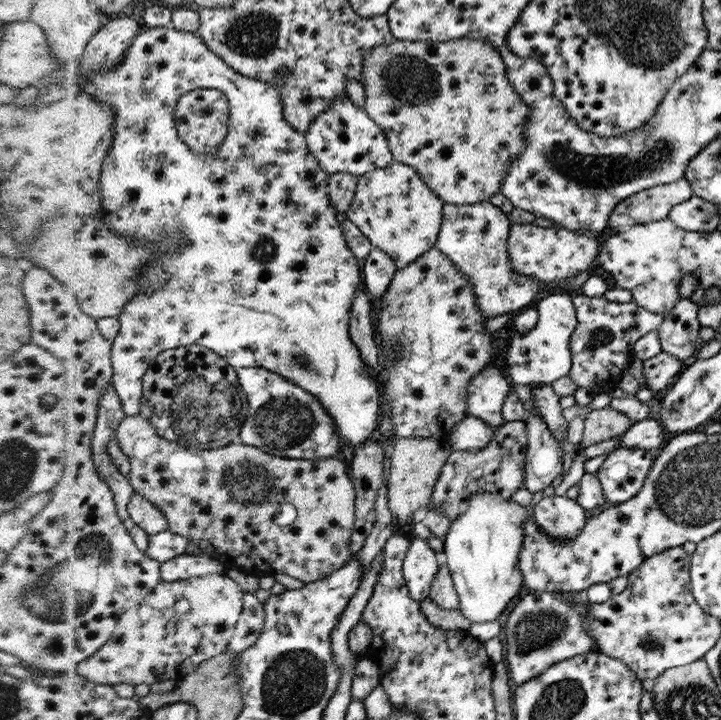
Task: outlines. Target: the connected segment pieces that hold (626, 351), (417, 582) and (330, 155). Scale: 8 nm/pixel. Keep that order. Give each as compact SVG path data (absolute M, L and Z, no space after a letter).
M579 294L573 296L577 315L577 329L572 334L572 370L569 376L593 395L606 394L617 387L621 376L627 371L628 357L642 336L657 331L665 315L650 312L633 300L626 303L608 301Z
M416 538L409 544L404 563L404 577L409 593L418 602L429 599L433 580L440 571L436 554L424 540Z
M348 94L334 99L328 111L314 119L314 125L306 134L314 158L330 175L334 172L346 172L360 177L394 161L384 131L365 110L353 104Z

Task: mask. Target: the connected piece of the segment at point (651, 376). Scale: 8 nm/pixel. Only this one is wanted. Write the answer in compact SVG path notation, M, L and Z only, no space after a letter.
M662 351L643 361L645 386L656 394L668 388L668 385L679 376L683 369L682 360Z

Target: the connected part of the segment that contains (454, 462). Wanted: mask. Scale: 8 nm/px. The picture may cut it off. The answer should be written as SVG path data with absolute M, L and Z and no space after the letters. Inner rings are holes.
M512 421L496 428L495 438L486 448L480 450L452 451L437 480L432 498L424 513L438 509L451 521L457 519L468 500L474 495L488 493L508 500L525 486L525 459L528 457L528 430L525 421Z

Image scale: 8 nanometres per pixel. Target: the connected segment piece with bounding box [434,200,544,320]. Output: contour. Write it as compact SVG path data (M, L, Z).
M490 201L474 204L444 204L444 222L435 246L469 278L469 285L477 296L478 306L485 319L498 314L516 314L534 305L543 284L513 269L509 257L509 230L512 221L500 207Z

